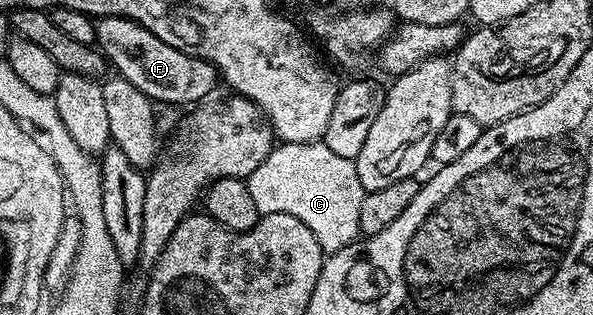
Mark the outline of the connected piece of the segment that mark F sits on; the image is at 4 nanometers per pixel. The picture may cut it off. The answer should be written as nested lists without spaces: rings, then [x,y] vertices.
[[[103,16],[94,23],[93,29],[96,47],[111,65],[112,71],[158,105],[193,106],[214,95],[213,83],[218,83],[219,80],[214,64],[208,64],[191,54],[183,54],[183,50],[175,50],[175,46],[167,46],[163,38],[155,38],[151,30],[147,30],[137,21],[125,16]]]

